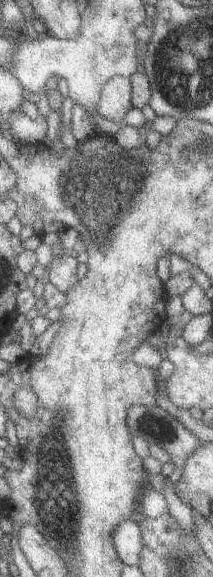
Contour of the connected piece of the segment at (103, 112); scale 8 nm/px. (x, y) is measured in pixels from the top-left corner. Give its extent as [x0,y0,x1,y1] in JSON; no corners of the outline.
[96,76,133,122]

